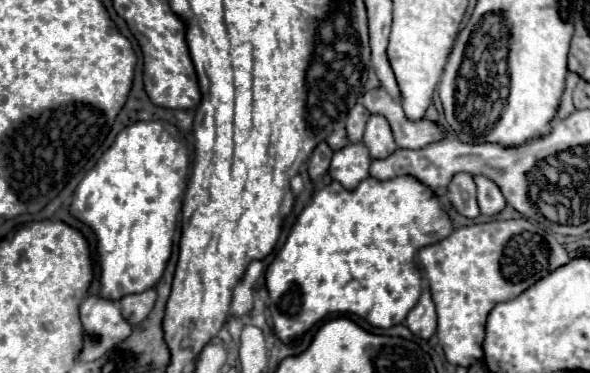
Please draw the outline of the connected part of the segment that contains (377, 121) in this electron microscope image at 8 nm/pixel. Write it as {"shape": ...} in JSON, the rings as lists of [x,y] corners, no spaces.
{"shape":[[[383,115],[369,117],[367,127],[365,127],[365,135],[363,135],[363,143],[367,145],[373,159],[383,159],[397,149],[389,121]]]}

